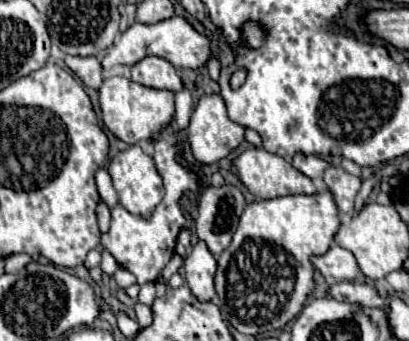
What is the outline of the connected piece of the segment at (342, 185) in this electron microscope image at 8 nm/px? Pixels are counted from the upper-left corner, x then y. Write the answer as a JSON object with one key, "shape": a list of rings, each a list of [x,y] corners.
{"shape":[[[330,166],[324,172],[324,184],[332,192],[340,214],[344,214],[344,216],[350,214],[362,180],[350,172],[346,172],[342,166]]]}

